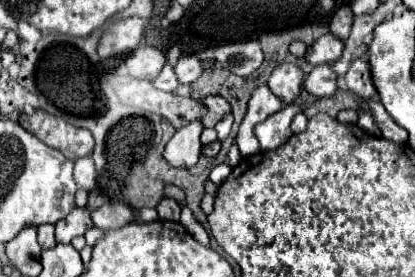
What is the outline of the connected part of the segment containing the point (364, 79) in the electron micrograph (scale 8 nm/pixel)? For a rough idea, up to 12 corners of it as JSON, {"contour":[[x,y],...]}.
{"contour":[[355,60],[345,82],[365,100],[377,94],[367,60]]}

